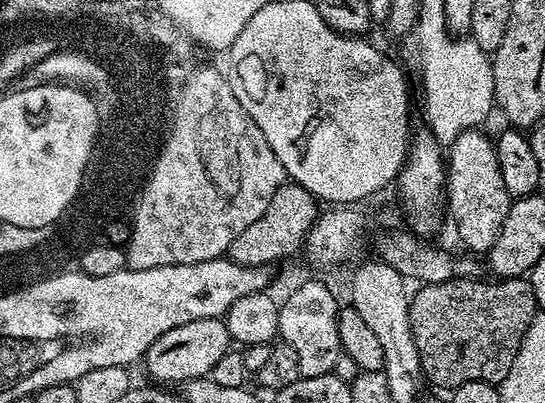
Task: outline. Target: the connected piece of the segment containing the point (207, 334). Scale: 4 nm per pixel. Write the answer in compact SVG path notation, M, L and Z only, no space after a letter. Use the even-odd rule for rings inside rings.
M218 317L194 319L194 323L182 323L182 327L174 327L174 331L166 331L158 339L154 339L148 352L144 354L143 364L148 364L148 373L153 382L168 383L164 381L177 381L183 383L190 379L207 377L212 368L230 350L228 328Z

